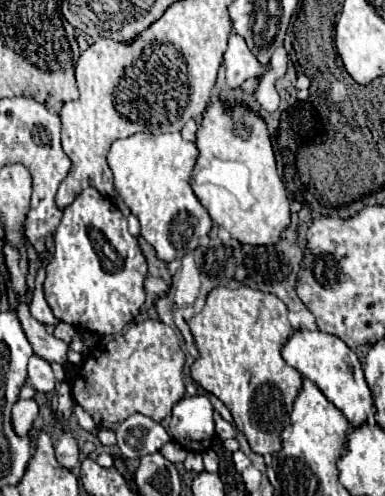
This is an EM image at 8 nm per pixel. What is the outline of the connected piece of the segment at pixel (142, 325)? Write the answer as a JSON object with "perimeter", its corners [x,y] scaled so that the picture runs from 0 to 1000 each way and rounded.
{"perimeter":[[[403,645],[356,649],[216,726],[210,746],[190,766],[190,802],[242,839],[257,863],[304,867],[345,831],[413,851],[439,839],[444,823],[481,798],[475,738],[481,714],[449,661]]]}

